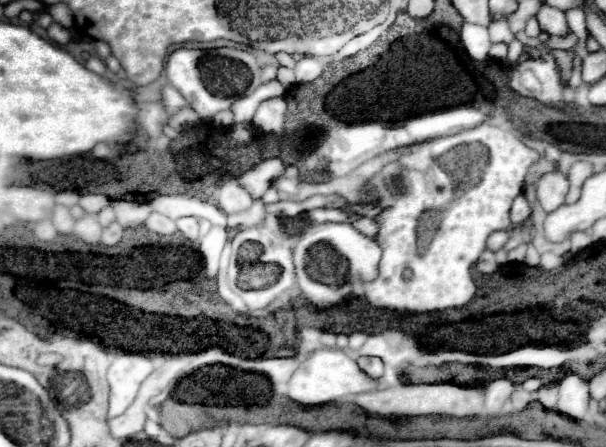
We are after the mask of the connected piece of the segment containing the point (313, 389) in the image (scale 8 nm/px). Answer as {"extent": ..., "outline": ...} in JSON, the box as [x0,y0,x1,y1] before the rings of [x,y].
{"extent":[288,349,378,405],"outline":[[[322,349],[312,355],[308,355],[302,365],[296,369],[288,383],[288,397],[294,399],[300,405],[324,405],[324,403],[334,403],[346,395],[354,393],[364,393],[364,391],[374,391],[378,387],[378,379],[368,377],[358,363],[348,357],[344,351],[338,349]]]}

